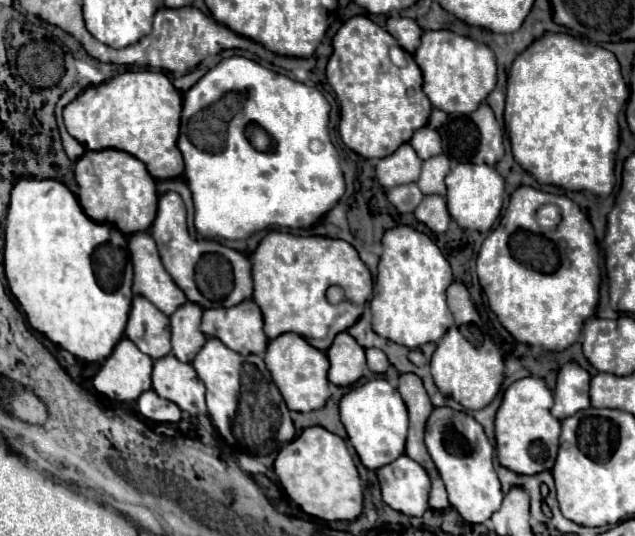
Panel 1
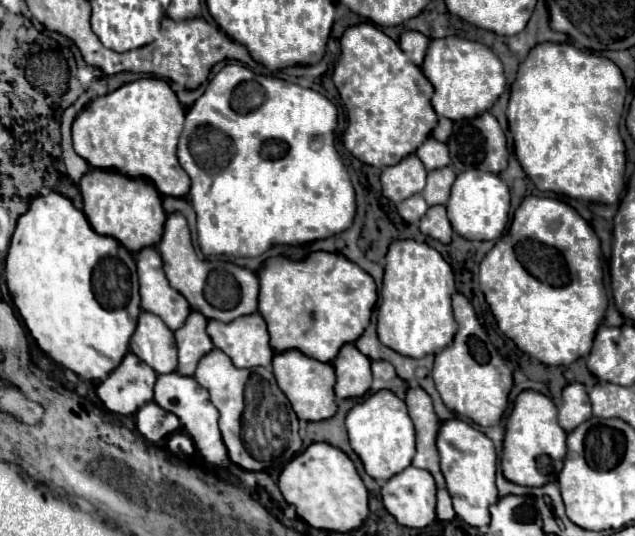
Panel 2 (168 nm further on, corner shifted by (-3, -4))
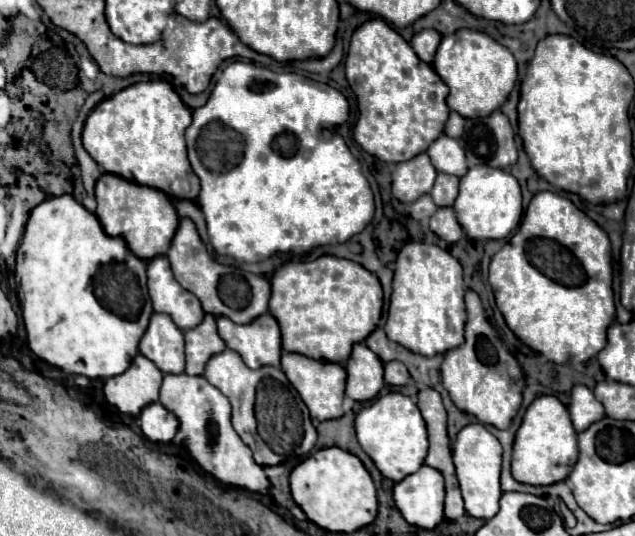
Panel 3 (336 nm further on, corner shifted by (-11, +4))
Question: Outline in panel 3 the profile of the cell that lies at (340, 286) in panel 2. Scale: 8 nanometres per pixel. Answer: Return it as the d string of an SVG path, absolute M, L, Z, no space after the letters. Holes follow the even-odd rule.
M325 255L311 263L285 263L271 275L269 313L281 327L283 349L291 353L343 365L351 347L377 327L381 309L383 289L377 275L355 261Z

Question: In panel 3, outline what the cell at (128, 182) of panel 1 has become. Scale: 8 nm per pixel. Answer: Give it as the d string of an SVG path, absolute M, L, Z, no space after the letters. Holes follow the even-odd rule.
M103 173L95 185L95 199L95 215L99 217L107 235L123 237L139 259L151 259L151 255L167 253L167 243L171 243L171 235L175 235L175 227L179 225L179 215L167 193L147 185L129 183L111 173Z

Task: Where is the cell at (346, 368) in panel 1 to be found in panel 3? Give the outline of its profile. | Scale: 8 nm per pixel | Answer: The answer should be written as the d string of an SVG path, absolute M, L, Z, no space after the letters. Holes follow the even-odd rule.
M357 343L353 347L345 369L347 369L345 393L355 401L373 399L383 387L383 363L365 343Z

